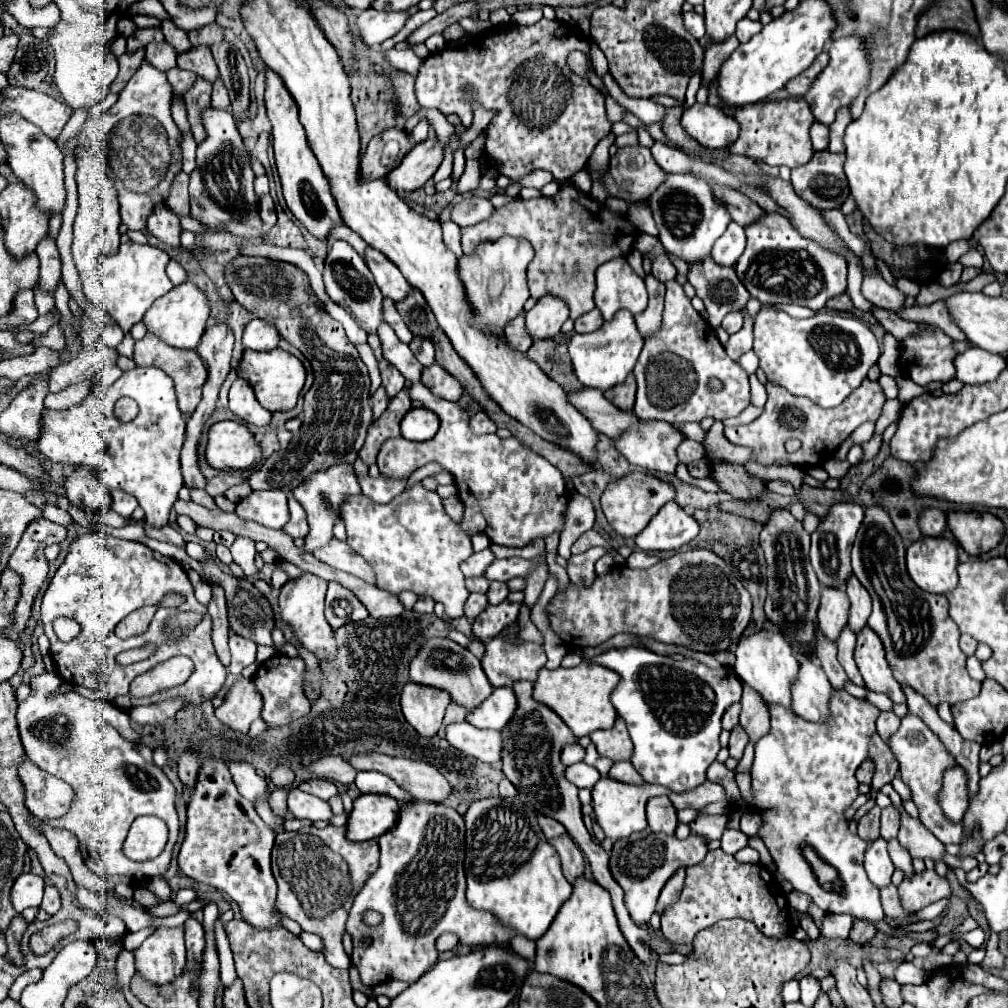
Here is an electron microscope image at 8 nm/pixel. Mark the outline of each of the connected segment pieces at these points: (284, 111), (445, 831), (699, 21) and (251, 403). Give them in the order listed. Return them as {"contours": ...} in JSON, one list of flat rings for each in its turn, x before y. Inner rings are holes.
{"contours":[[[267,69,265,73,267,85,265,85,265,107,267,117,273,125,273,149,275,149,275,161,277,171,281,177,283,197,289,207,289,211,295,215,295,219,317,239,329,241,331,229,341,225,339,211,335,209,335,201,331,201,331,191,327,189,327,177,323,177,323,171,319,169,319,163,315,161,315,155,311,153,311,147,307,145,307,137,303,133,303,125,299,121,295,99,287,89,283,89,283,81]],[[415,801,411,805,401,805,397,825,385,835,381,835,377,841,381,849,379,869,367,879,367,883,355,897,355,903,347,919,347,933,353,939,351,963,359,969,363,985,375,987,387,979,415,983,427,969,431,969,437,963,435,939,445,931,459,935,459,939,465,941,467,947,491,945,495,941,497,943,511,941,513,933,507,933,507,929,499,929,499,923,495,921,495,917,491,917,491,913,471,909,465,901,465,871,463,871,465,823,455,809,447,805,421,803,421,801],[367,911,377,911,383,917,381,923,367,925,365,923],[365,937,371,937,369,945,363,943]],[[695,11,683,13,683,23,685,23,685,29,687,29,695,39,701,39,701,37,703,37,703,33,705,33,703,15,697,15]],[[235,377,231,389,229,389,229,409,241,417,245,423,253,425,267,425,271,421,271,413,255,401,255,393,251,385,243,377]]]}

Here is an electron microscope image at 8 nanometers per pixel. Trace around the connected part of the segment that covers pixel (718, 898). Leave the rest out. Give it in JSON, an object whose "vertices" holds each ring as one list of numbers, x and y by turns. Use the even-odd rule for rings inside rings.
{"vertices":[[721,849,709,851,705,859,697,865,687,867,685,887,677,903,669,905,661,917,661,931,671,943,691,943,695,933,715,925,721,919,747,919,753,921,764,935,783,937,791,933,791,921,787,911,785,891,777,889,777,879,763,865,743,865,737,863,733,855],[685,923,691,929,685,929]]}

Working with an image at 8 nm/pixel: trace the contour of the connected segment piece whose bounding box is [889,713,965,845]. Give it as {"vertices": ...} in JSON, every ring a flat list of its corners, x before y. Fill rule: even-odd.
{"vertices":[[911,713,901,719,901,727,891,737,889,747,895,753,895,757,899,759,899,775,903,779,903,783,911,789,911,799,919,809,919,821,945,845,963,843,963,839,965,839,963,821,953,823,951,819,945,817,943,809,939,807,943,775,947,769,953,769,957,765,955,757,945,749,945,745,939,741,939,737,935,737,935,733,931,733,931,729,927,729,927,725,923,725,923,721,919,721,919,717,915,717]]}

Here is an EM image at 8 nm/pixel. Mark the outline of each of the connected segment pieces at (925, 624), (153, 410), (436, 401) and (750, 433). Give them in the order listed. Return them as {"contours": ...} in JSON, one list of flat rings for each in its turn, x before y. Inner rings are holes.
{"contours":[[[865,509,863,525,857,533,853,551,853,573,873,599,873,613,867,625,883,641,887,663,897,683,915,689,933,707,941,703,957,705,977,697,979,681,971,681,965,661,967,655,959,649,959,629,949,619,949,605,945,595,923,593,911,581,905,569,905,547,901,535,891,525,883,509]],[[135,367,125,371,113,385,97,385,81,405,65,411,43,413,43,433,37,441,43,457,51,463,89,467,99,475,109,491,125,491,139,501,145,511,143,523,161,529,169,521,177,493,183,487,179,451,185,439,185,419,177,407,173,381,157,367],[119,397,131,397,139,405,133,421,119,421,113,405]],[[413,383,409,397,437,413,441,427,431,441,423,443,405,441,401,437,387,439,377,455,381,475,407,479,415,469,437,461,447,473,453,475,459,499,465,503,459,527,469,535,483,533,497,545,525,547,535,539,545,539,555,531,563,531,569,497,563,475,549,461,523,447,515,437,499,439,497,435,473,435,471,429,467,429,467,411,457,403,435,397,423,383],[461,485,463,491,467,491,467,497,465,493,461,495],[511,515,515,521,503,523,505,519,511,519]],[[869,379,865,385,855,389,847,401,843,401,839,407,833,409,821,409,813,401,807,401,805,397,791,395,787,389,779,389,779,385,767,383,769,399,765,403,765,411,761,417,757,417,749,425,739,427,725,427,725,437,733,445,749,447,753,451,753,461,759,465,775,465,779,461,787,461,795,467,817,467,825,459,829,459,827,445,841,445,861,423,869,419,877,419,881,415,881,407,885,403,885,395,879,387,879,383,871,383],[799,439,801,449,795,453,785,451,785,441]]]}

